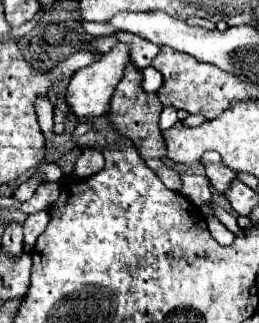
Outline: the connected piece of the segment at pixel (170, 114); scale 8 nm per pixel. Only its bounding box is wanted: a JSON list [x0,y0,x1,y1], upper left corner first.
[160,107,178,131]

